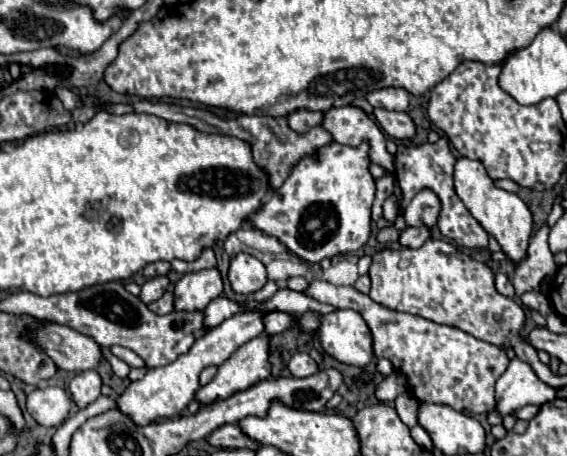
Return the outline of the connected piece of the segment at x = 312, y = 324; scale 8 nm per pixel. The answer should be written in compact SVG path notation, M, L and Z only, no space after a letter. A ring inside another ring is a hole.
M304 313L298 317L298 327L308 331L308 333L314 333L318 329L318 315L314 313Z

